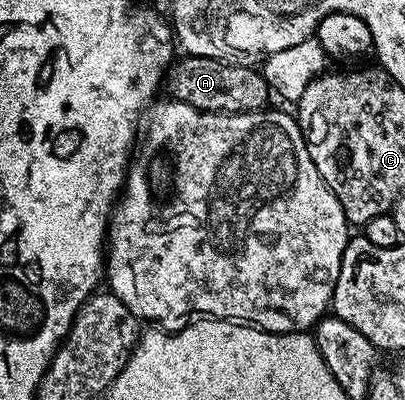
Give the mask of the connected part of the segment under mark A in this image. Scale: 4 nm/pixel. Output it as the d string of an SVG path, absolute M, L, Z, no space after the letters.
M182 56L166 71L164 88L170 92L169 97L176 102L183 102L197 110L205 110L208 114L243 114L253 110L264 110L271 105L272 89L266 82L261 69L253 66L231 66L228 62L221 62L215 58L204 56Z

